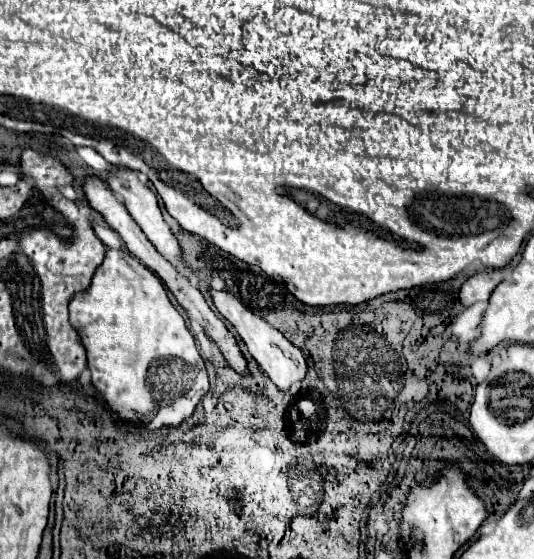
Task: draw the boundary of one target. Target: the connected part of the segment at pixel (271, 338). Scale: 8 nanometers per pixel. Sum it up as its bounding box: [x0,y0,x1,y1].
[210,289,308,391]

